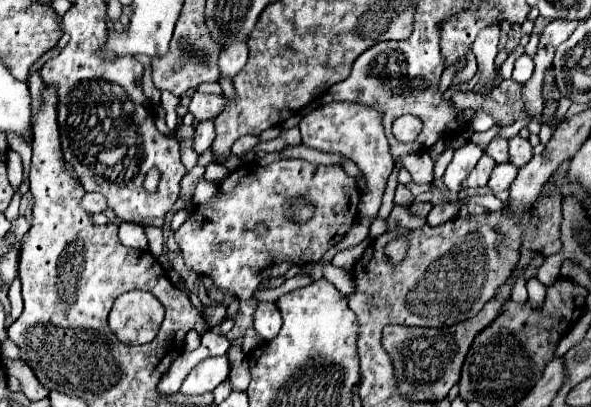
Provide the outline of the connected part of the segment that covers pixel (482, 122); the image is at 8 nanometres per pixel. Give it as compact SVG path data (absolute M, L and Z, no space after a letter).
M477 111L475 117L473 117L473 121L471 121L471 125L473 125L475 131L481 133L481 131L491 129L491 127L495 125L495 119L493 119L489 113L485 113L485 111Z

